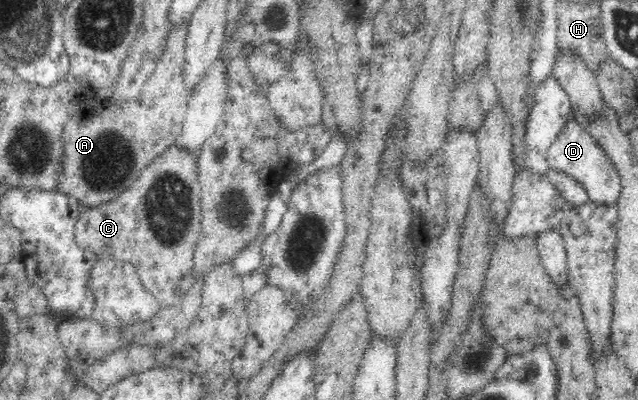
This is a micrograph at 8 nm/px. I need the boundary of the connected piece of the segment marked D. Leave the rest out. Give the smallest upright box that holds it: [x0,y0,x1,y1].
[547,119,622,204]

